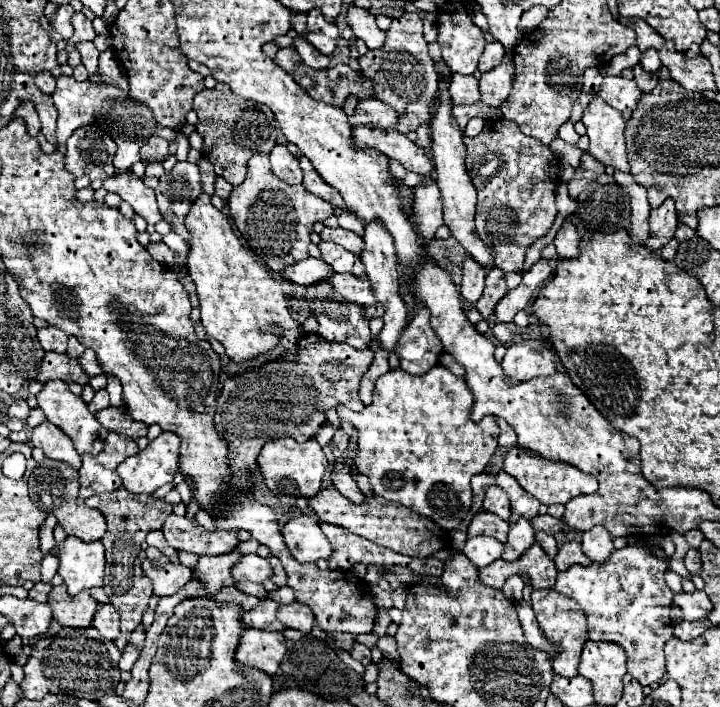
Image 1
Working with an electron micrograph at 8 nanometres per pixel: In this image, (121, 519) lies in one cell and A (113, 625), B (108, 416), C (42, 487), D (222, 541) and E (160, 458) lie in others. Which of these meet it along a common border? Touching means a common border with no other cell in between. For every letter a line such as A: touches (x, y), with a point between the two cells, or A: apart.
A: touches (118, 614)
B: apart
C: touches (102, 514)
D: touches (165, 520)
E: touches (135, 494)

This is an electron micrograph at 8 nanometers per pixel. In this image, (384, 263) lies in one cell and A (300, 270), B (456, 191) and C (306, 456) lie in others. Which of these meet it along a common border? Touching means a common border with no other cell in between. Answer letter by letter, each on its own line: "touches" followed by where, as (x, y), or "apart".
A: apart
B: apart
C: apart

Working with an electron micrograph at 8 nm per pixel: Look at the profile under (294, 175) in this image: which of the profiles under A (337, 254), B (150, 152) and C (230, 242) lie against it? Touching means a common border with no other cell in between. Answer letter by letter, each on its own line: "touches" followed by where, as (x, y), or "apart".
A: apart
B: apart
C: apart

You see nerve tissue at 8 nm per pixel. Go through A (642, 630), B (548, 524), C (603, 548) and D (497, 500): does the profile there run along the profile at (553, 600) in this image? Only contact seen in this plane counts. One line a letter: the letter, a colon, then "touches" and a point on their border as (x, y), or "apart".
A: touches (578, 606)
B: apart
C: apart
D: apart

